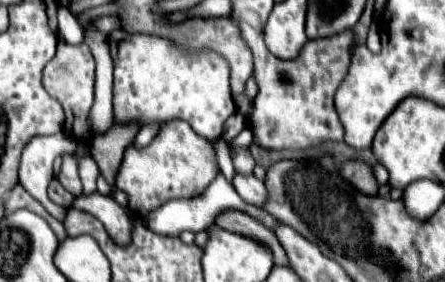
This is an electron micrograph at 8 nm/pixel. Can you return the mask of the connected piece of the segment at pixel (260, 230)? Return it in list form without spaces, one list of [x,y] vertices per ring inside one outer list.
[[[225,209],[215,217],[215,225],[221,229],[227,229],[227,231],[233,231],[233,233],[239,233],[239,235],[245,235],[245,237],[251,237],[251,239],[265,243],[273,251],[275,265],[289,265],[287,255],[285,255],[283,247],[279,245],[275,233],[269,227],[265,227],[261,221],[251,219],[251,215],[237,211],[237,209]]]

